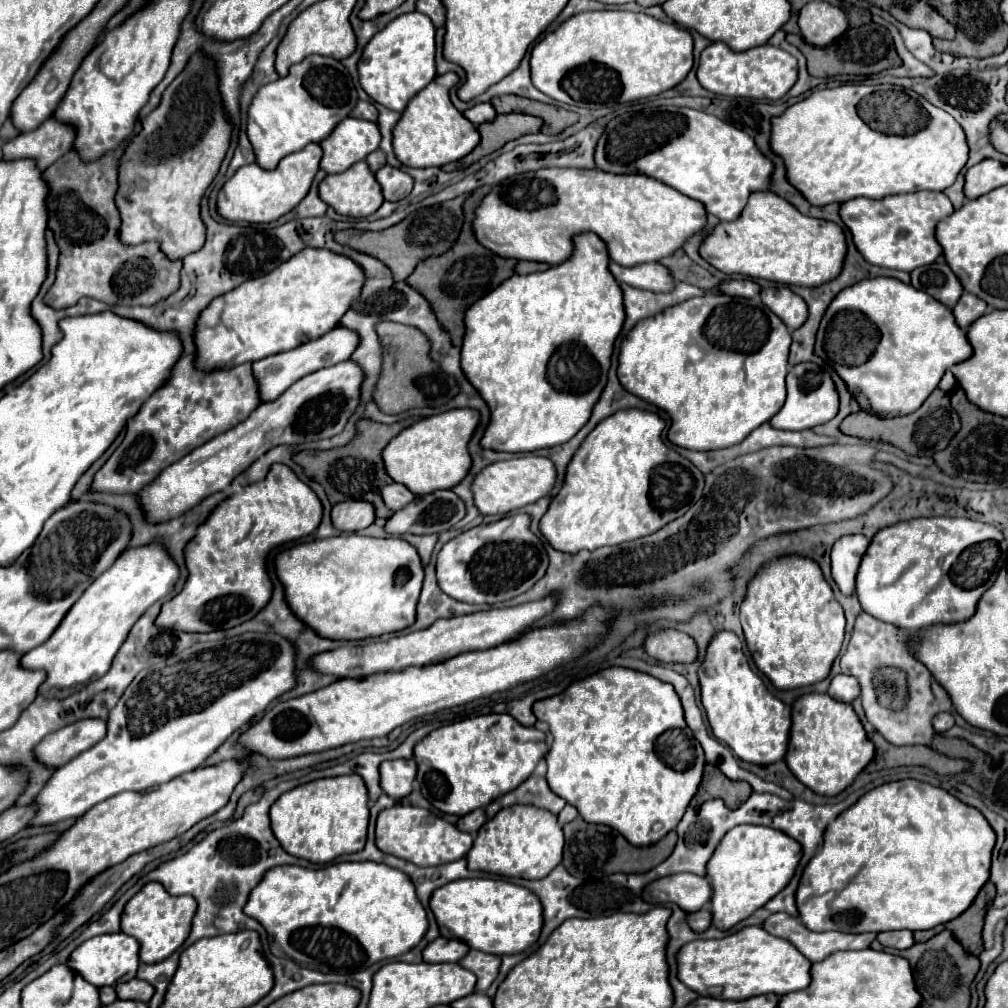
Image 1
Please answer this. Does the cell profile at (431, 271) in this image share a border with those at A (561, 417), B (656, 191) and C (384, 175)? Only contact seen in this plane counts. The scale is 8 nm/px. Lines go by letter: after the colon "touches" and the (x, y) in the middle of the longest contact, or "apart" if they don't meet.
A: touches (479, 300)
B: touches (484, 245)
C: apart

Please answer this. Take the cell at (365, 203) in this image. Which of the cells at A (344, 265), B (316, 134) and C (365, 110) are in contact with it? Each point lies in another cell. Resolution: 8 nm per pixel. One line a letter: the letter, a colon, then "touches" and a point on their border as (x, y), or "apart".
A: apart
B: apart
C: apart

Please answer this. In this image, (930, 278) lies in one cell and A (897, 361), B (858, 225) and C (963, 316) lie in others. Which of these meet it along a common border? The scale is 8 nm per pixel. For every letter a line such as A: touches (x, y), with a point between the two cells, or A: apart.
A: touches (931, 295)
B: touches (923, 265)
C: touches (959, 300)

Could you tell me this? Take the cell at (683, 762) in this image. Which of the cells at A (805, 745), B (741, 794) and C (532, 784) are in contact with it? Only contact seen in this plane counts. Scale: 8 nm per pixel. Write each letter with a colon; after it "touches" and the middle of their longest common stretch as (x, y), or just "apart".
A: apart
B: touches (699, 785)
C: touches (553, 791)

